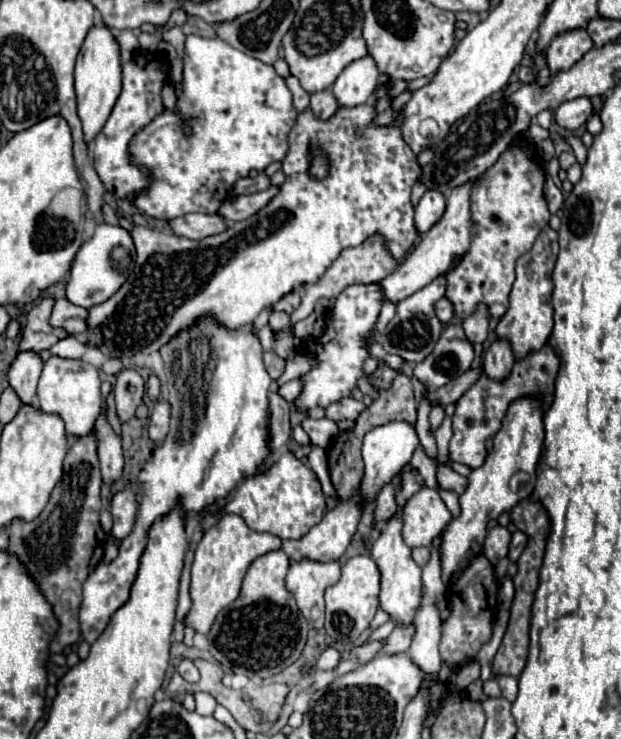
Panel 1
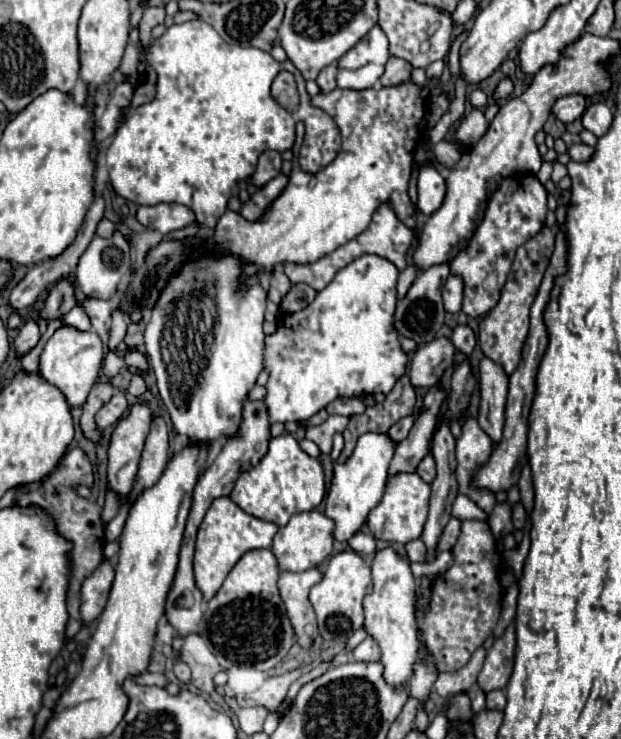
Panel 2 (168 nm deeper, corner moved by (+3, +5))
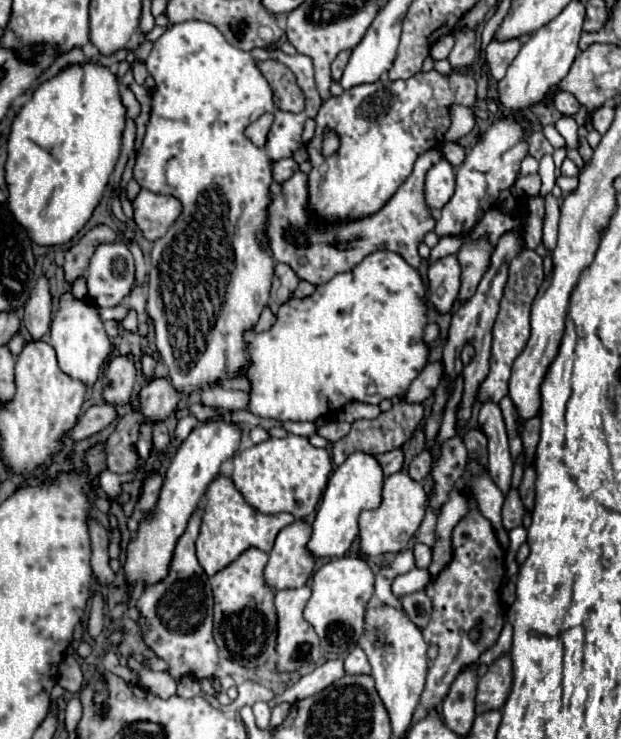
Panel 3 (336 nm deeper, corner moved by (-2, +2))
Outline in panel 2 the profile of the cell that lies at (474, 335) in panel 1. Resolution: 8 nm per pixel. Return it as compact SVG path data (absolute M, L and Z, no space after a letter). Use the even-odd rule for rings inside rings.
M459 325L459 327L455 327L455 331L453 331L451 343L455 345L455 349L457 349L459 353L471 355L471 351L473 351L473 347L475 347L475 335L473 335L473 331L471 331L467 325Z

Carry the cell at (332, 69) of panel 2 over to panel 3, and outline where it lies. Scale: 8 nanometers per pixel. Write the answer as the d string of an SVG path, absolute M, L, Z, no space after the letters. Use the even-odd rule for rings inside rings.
M344 50L344 52L342 52L342 54L338 54L338 58L332 62L332 80L334 80L334 82L338 82L338 80L340 80L342 70L344 70L344 66L346 66L348 58L350 58L350 52L348 52L348 50Z

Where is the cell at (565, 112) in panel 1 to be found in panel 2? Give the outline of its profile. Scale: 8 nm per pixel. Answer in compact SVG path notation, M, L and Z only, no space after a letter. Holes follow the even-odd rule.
M567 95L567 97L561 97L555 101L553 115L557 119L561 119L563 123L571 123L583 115L585 107L587 107L587 103L585 103L583 95Z

